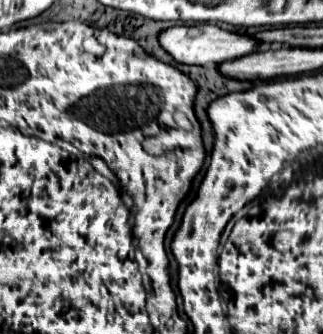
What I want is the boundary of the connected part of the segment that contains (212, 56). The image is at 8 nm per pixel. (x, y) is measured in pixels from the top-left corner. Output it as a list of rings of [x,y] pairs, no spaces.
[[[185,24],[173,26],[173,28],[163,30],[157,36],[157,40],[159,40],[161,48],[175,58],[175,62],[179,62],[179,64],[199,64],[199,66],[221,64],[221,62],[245,56],[259,46],[259,42],[255,42],[249,36],[233,34],[233,32],[221,30],[219,26],[213,26],[213,24],[195,24],[195,26],[189,26],[189,28]]]

